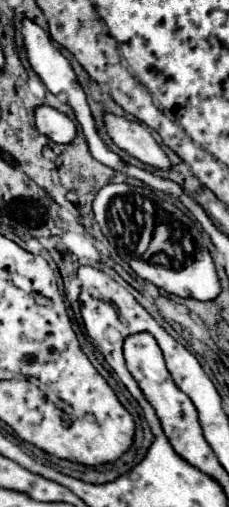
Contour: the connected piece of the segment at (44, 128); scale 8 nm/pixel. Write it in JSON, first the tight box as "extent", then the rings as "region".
{"extent":[34,105,76,143],"region":[[[48,105],[34,107],[34,123],[42,135],[50,137],[56,143],[70,143],[76,135],[74,123],[64,113]]]}

